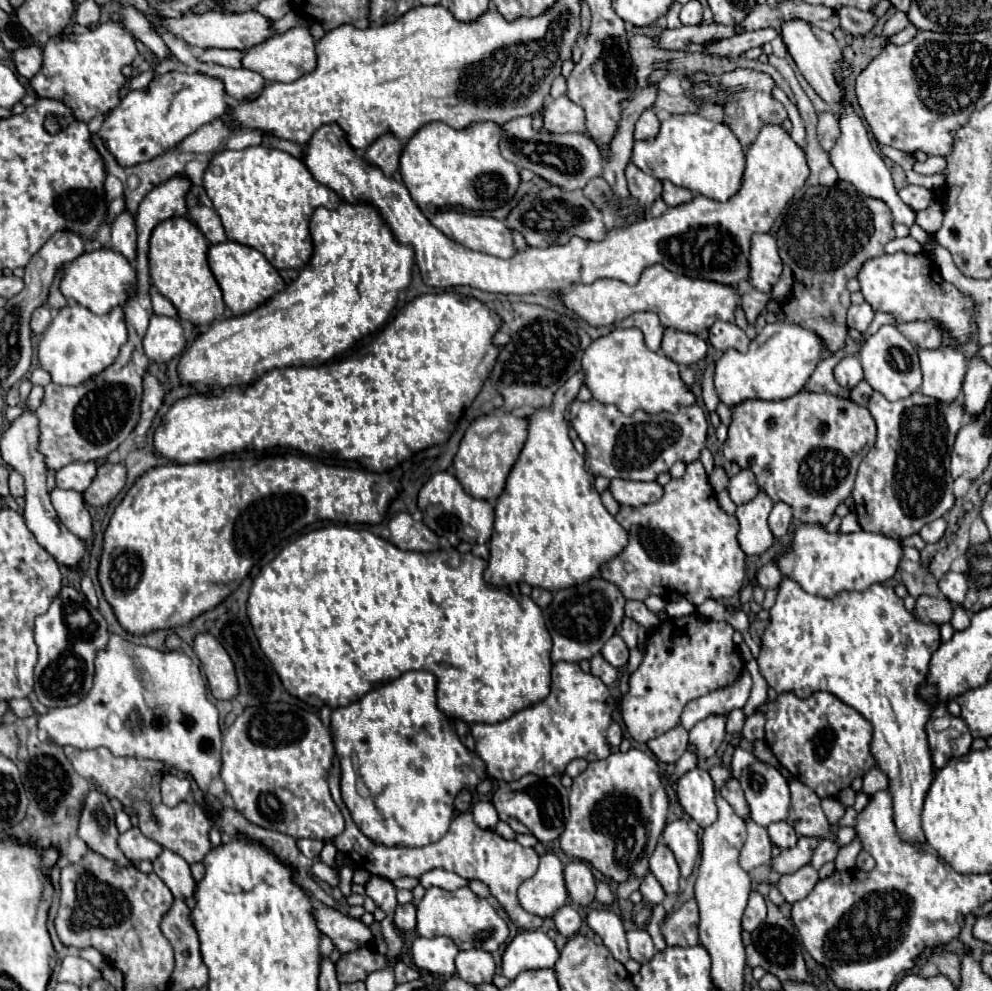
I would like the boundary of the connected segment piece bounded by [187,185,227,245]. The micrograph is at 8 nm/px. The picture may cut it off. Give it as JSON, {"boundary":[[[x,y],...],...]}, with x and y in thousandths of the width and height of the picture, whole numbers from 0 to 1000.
{"boundary":[[[195,187],[189,195],[189,221],[201,227],[201,231],[207,235],[213,247],[229,243],[223,221],[203,187]]]}

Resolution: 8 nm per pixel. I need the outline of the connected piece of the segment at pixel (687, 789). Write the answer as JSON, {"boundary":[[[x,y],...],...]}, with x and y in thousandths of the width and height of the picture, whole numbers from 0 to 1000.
{"boundary":[[[697,776],[682,788],[682,804],[689,818],[709,837],[723,826],[721,792],[711,776]]]}

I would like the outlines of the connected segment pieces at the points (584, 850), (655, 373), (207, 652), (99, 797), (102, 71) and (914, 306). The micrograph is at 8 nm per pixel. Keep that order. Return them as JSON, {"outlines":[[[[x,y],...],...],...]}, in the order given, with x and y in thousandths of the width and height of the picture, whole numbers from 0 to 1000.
{"outlines":[[[[636,754],[632,760],[622,758],[616,760],[612,766],[596,768],[594,774],[578,786],[574,814],[576,814],[576,824],[564,847],[566,857],[572,863],[596,871],[600,877],[604,877],[608,883],[616,885],[622,891],[634,889],[636,885],[648,885],[650,881],[654,881],[654,865],[660,859],[664,845],[670,837],[674,810],[672,810],[670,794],[666,790],[664,774],[652,760]]],[[[620,330],[614,338],[600,342],[588,356],[586,372],[590,376],[590,391],[598,403],[606,409],[620,409],[628,419],[638,419],[644,413],[654,419],[668,415],[680,417],[682,409],[701,407],[701,399],[684,380],[684,370],[670,358],[652,352],[644,332]]],[[[203,639],[197,643],[195,655],[205,671],[215,703],[235,705],[241,699],[241,689],[239,689],[237,671],[231,659],[225,655],[225,651],[217,647],[217,643],[213,643],[211,639]]],[[[90,798],[86,802],[80,824],[80,845],[100,863],[114,867],[120,873],[130,873],[118,853],[120,839],[116,835],[116,818],[110,810],[110,804],[102,798]]],[[[124,21],[100,23],[82,35],[64,35],[47,41],[43,47],[43,68],[31,80],[31,88],[39,98],[59,100],[74,110],[72,120],[92,122],[100,114],[110,114],[120,106],[120,92],[128,84],[120,78],[120,70],[132,66],[136,60],[138,37],[124,25]]],[[[888,257],[874,261],[866,271],[866,288],[872,304],[890,316],[902,316],[906,326],[916,324],[930,324],[930,322],[945,322],[953,336],[959,338],[965,346],[971,346],[981,336],[981,304],[969,298],[959,286],[951,284],[945,275],[945,267],[932,257]]]]}

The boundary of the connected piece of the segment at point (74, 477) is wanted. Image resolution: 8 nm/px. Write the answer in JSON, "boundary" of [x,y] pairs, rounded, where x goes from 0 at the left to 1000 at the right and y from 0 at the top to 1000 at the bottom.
{"boundary":[[[72,467],[57,475],[57,491],[59,493],[74,493],[74,495],[86,495],[92,485],[96,483],[98,469],[96,467]]]}

